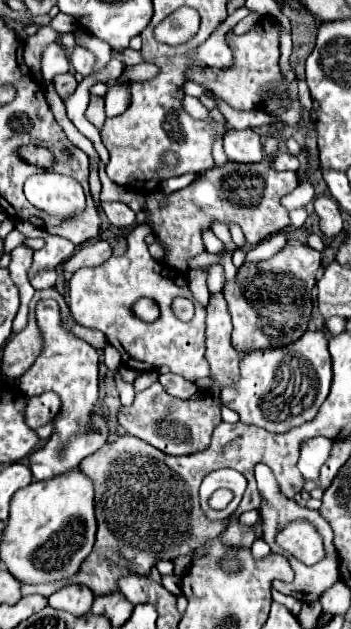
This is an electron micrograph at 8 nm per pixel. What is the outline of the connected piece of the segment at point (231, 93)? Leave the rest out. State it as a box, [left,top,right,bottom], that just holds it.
[185,18,285,110]

